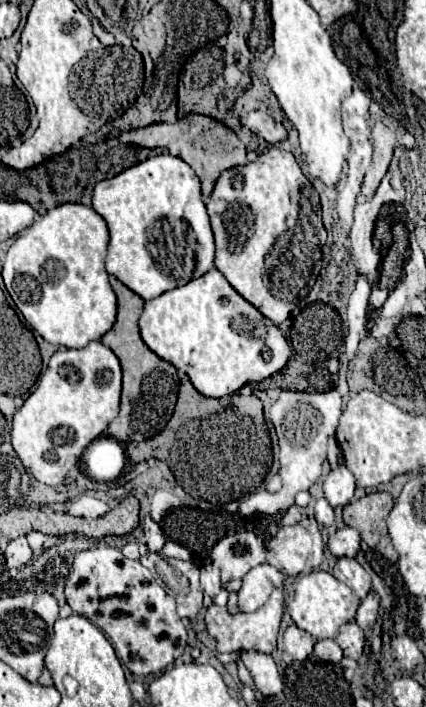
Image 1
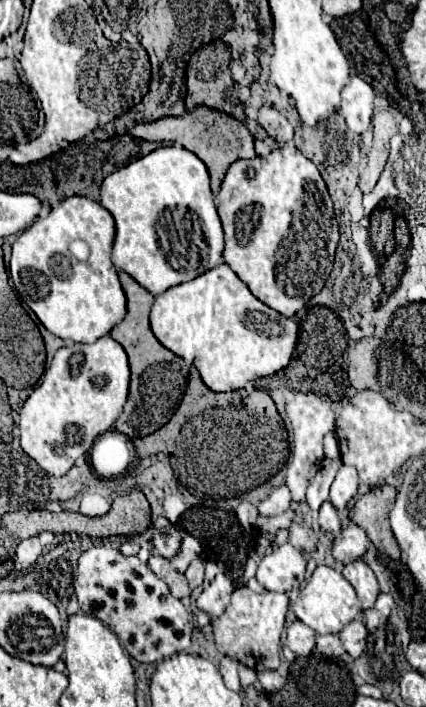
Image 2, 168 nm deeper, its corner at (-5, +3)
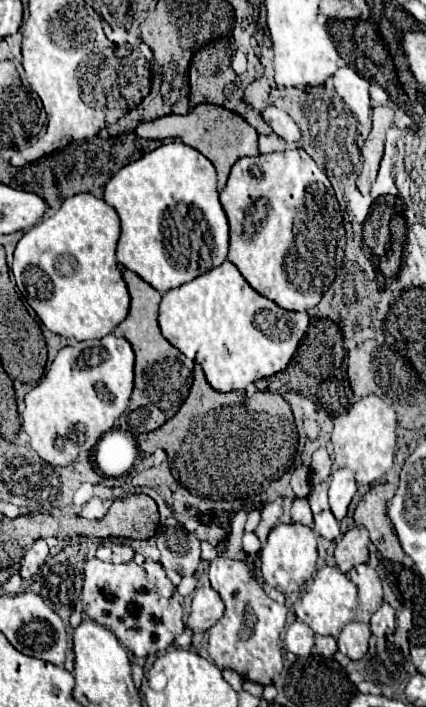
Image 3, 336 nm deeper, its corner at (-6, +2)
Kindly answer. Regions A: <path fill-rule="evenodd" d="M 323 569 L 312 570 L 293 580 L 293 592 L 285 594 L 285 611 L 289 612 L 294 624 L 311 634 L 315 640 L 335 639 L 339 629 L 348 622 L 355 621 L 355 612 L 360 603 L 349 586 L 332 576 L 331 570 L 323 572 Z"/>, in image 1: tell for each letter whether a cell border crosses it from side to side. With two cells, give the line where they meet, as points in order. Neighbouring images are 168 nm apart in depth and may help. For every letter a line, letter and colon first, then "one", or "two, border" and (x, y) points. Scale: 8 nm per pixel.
A: one

